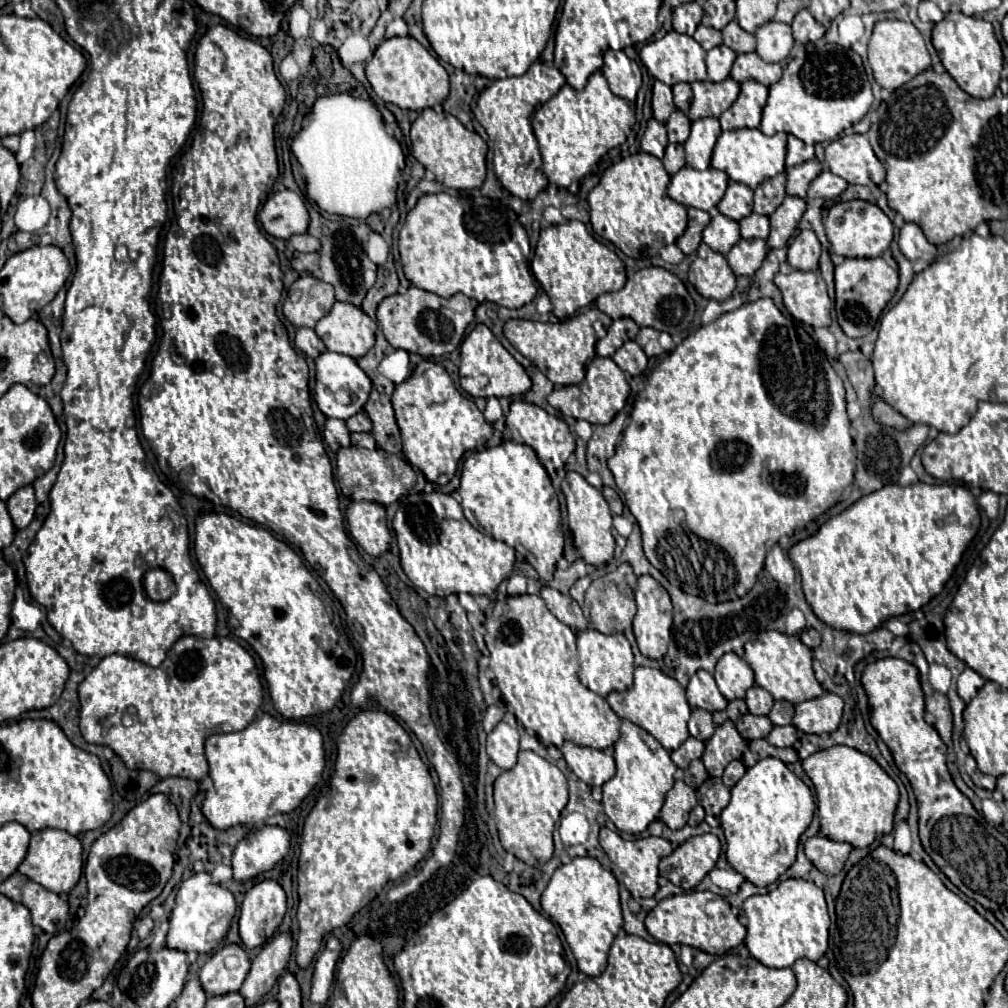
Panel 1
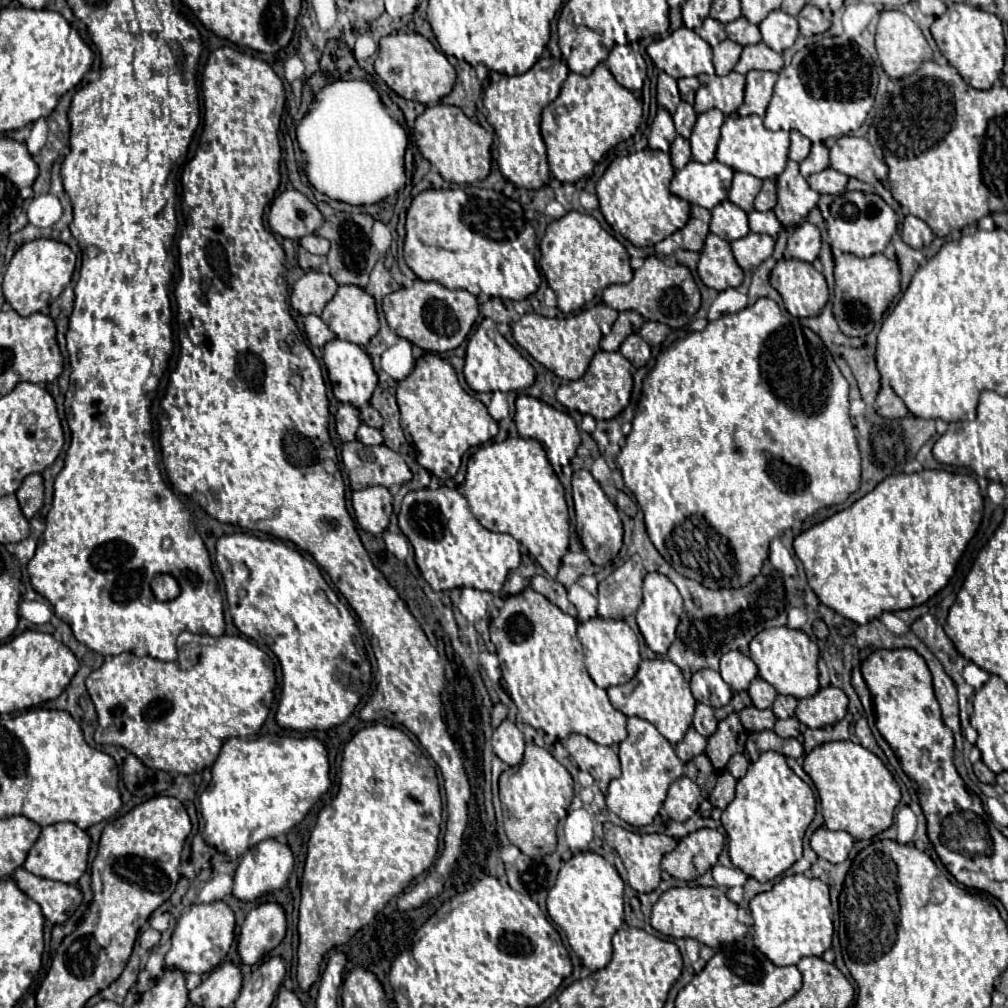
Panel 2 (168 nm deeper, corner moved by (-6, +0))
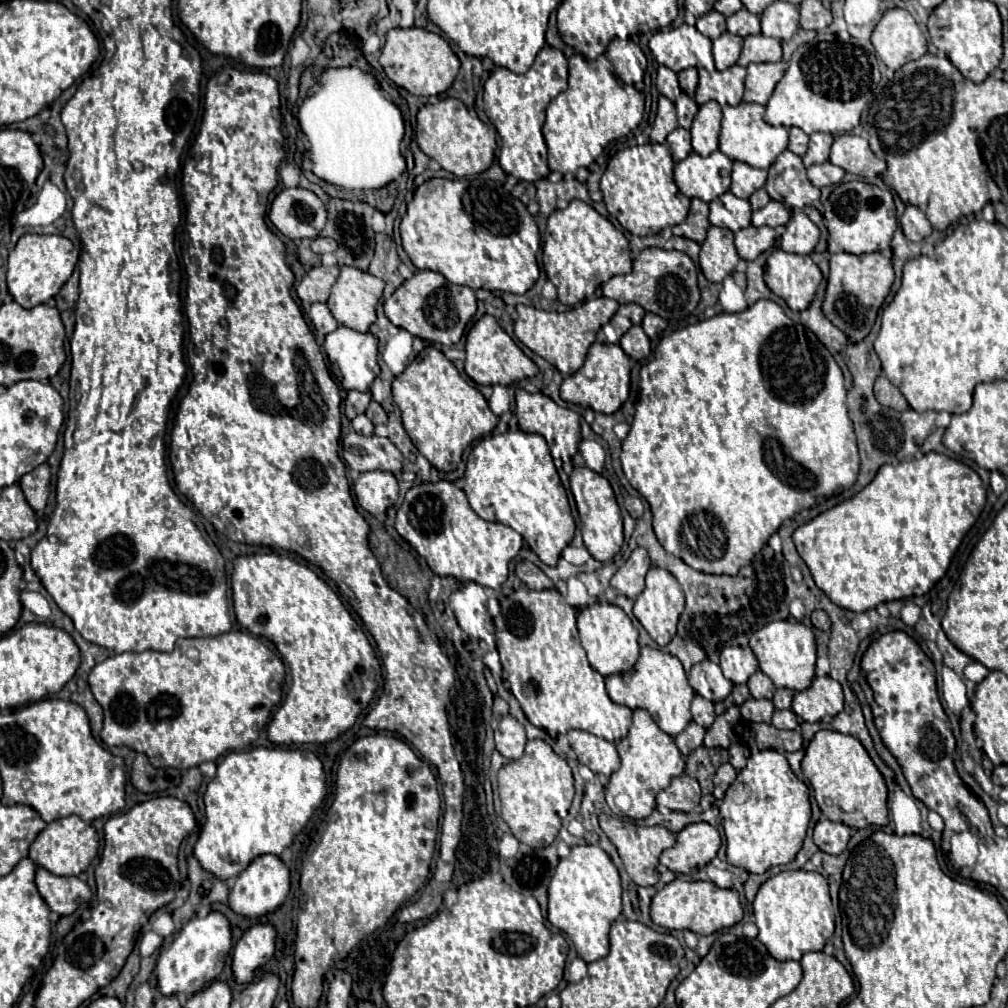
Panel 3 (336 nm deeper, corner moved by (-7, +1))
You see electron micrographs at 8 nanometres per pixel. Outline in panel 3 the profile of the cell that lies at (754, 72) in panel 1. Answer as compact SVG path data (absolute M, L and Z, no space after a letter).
M763 34L747 36L743 52L739 56L739 66L747 66L751 62L779 62L783 56L781 42L775 38L767 38Z

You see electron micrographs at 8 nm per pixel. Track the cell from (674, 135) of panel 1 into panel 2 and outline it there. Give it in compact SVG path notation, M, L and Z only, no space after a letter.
M680 101L678 109L676 109L676 113L672 117L674 117L674 123L676 123L678 135L682 135L682 137L688 139L690 133L692 133L692 127L696 123L696 117L698 117L696 111L692 109L692 105L686 103L686 101Z

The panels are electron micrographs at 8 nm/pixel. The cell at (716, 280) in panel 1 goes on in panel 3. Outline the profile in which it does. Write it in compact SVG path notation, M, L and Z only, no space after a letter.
M711 226L705 242L701 244L699 264L709 282L723 282L735 272L739 254L733 246L733 232L727 228Z

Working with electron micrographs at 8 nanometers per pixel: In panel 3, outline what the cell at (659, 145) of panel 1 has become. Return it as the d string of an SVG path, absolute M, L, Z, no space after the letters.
M665 96L659 98L659 112L653 124L653 132L651 132L651 142L657 144L665 144L665 138L669 132L673 132L677 128L677 114L675 114L675 106L671 100L667 100Z

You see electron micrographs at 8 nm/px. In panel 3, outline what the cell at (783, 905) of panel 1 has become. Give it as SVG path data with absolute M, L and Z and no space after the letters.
M783 870L769 878L753 900L753 916L759 928L759 940L775 960L801 960L805 952L823 950L833 934L833 910L827 880L817 872Z

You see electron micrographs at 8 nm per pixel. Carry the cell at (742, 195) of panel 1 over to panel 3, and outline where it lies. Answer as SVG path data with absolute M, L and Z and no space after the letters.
M735 162L731 178L733 178L731 192L735 196L747 200L755 190L759 190L759 188L765 186L765 182L767 182L767 170L759 170L759 168L751 168L749 164Z

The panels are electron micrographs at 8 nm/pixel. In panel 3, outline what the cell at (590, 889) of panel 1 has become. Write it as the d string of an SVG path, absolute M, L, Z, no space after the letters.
M573 846L567 858L561 858L557 872L549 884L549 922L563 930L575 944L579 958L587 964L601 960L609 952L609 928L621 916L621 878L611 858L599 846Z

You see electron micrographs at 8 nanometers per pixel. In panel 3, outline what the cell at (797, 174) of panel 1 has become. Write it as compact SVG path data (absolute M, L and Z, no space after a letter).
M811 134L811 142L809 142L809 150L803 156L803 164L805 168L813 166L813 164L823 164L829 160L829 148L833 144L833 136L831 134Z

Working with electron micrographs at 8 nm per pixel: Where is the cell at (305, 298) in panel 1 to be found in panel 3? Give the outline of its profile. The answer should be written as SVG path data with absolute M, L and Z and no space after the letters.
M315 266L311 268L313 272L307 272L303 280L297 286L297 296L305 304L315 304L315 302L327 302L329 292L339 276L339 268L331 266Z

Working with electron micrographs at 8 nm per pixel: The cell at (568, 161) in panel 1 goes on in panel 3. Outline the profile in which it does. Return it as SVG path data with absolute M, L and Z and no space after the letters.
M575 54L569 58L569 88L561 92L551 104L547 106L547 118L542 127L543 138L547 144L549 154L549 168L561 174L575 174L579 168L589 166L595 162L595 158L603 152L603 148L621 136L627 136L631 130L635 130L643 118L643 94L633 86L623 84L615 72L611 62L605 56L599 56L597 60L589 62L583 56Z

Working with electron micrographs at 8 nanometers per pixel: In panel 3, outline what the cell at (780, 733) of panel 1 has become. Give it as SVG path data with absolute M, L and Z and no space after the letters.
M775 710L773 714L773 726L779 730L797 730L799 722L793 710Z

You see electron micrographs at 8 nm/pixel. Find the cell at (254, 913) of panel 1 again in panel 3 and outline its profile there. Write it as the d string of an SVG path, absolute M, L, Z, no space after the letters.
M253 924L233 948L233 974L237 982L251 982L255 972L263 968L275 952L277 930L273 924Z

